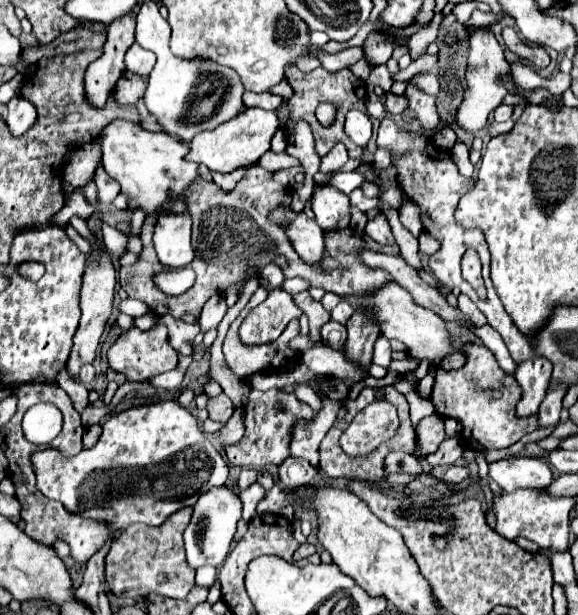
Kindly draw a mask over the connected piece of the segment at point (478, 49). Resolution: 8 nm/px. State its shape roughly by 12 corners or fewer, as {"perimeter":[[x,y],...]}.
{"perimeter":[[486,27],[468,37],[458,125],[476,133],[506,97],[510,63]]}

